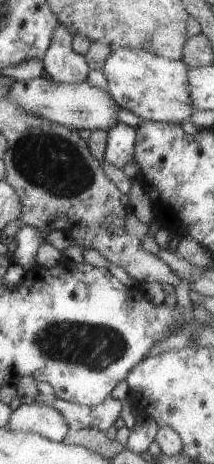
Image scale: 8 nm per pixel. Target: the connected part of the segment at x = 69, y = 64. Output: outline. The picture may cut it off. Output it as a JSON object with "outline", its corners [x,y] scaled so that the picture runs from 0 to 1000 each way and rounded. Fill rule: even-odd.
{"outline":[[[276,52],[252,65],[234,99],[215,106],[206,129],[206,164],[262,179],[364,179],[402,175],[416,134],[402,121],[336,106],[341,78],[308,56]]]}

